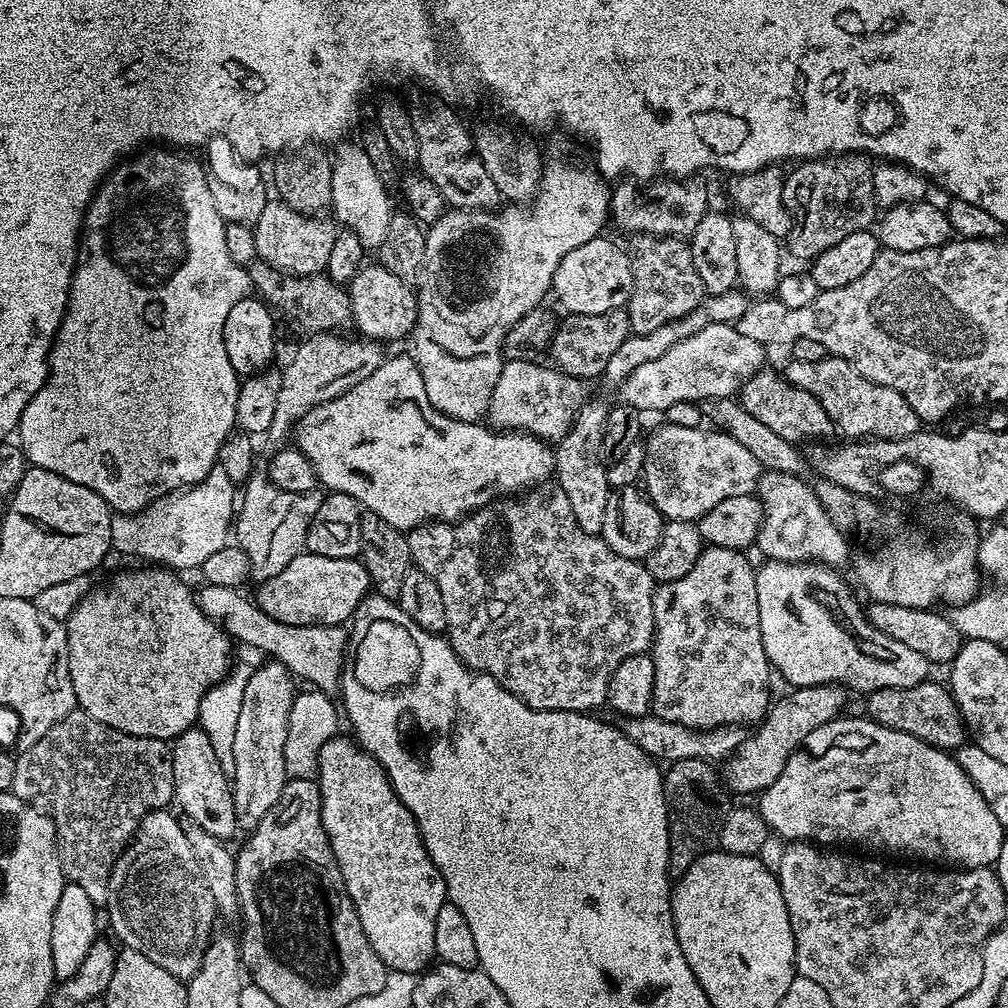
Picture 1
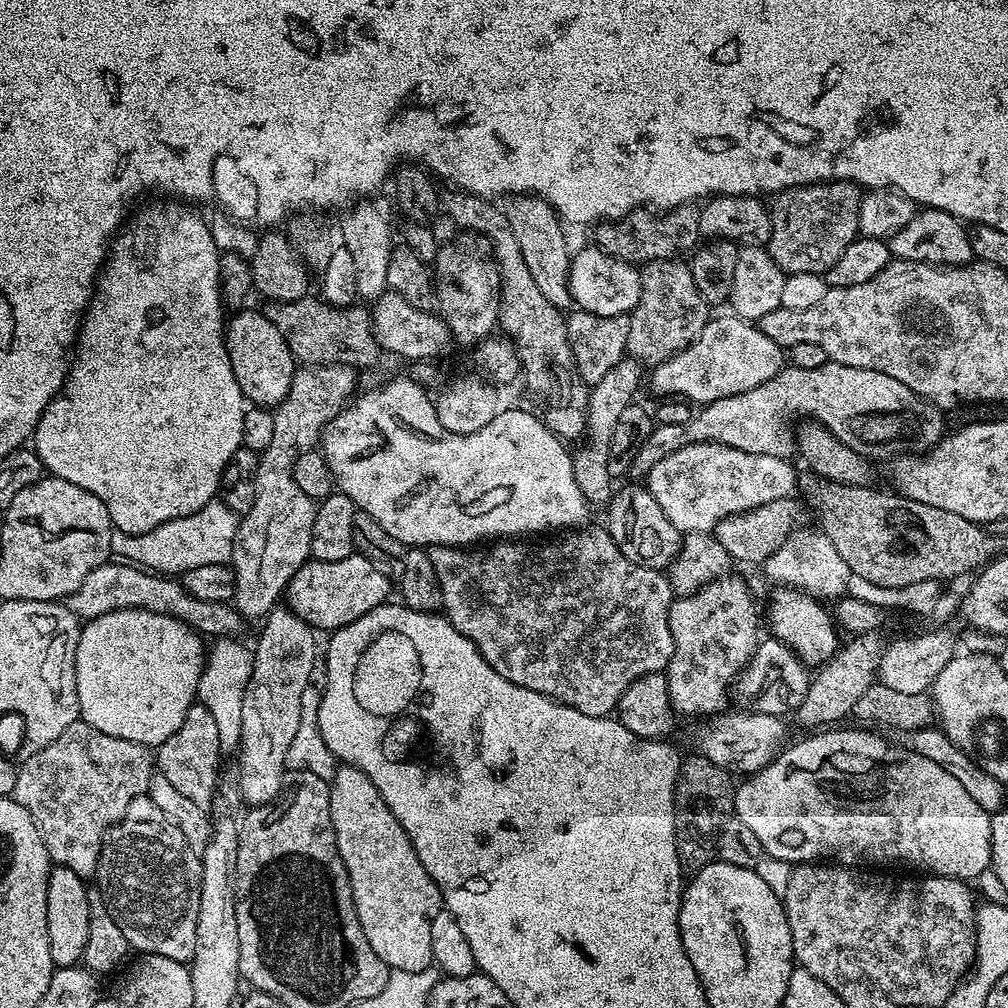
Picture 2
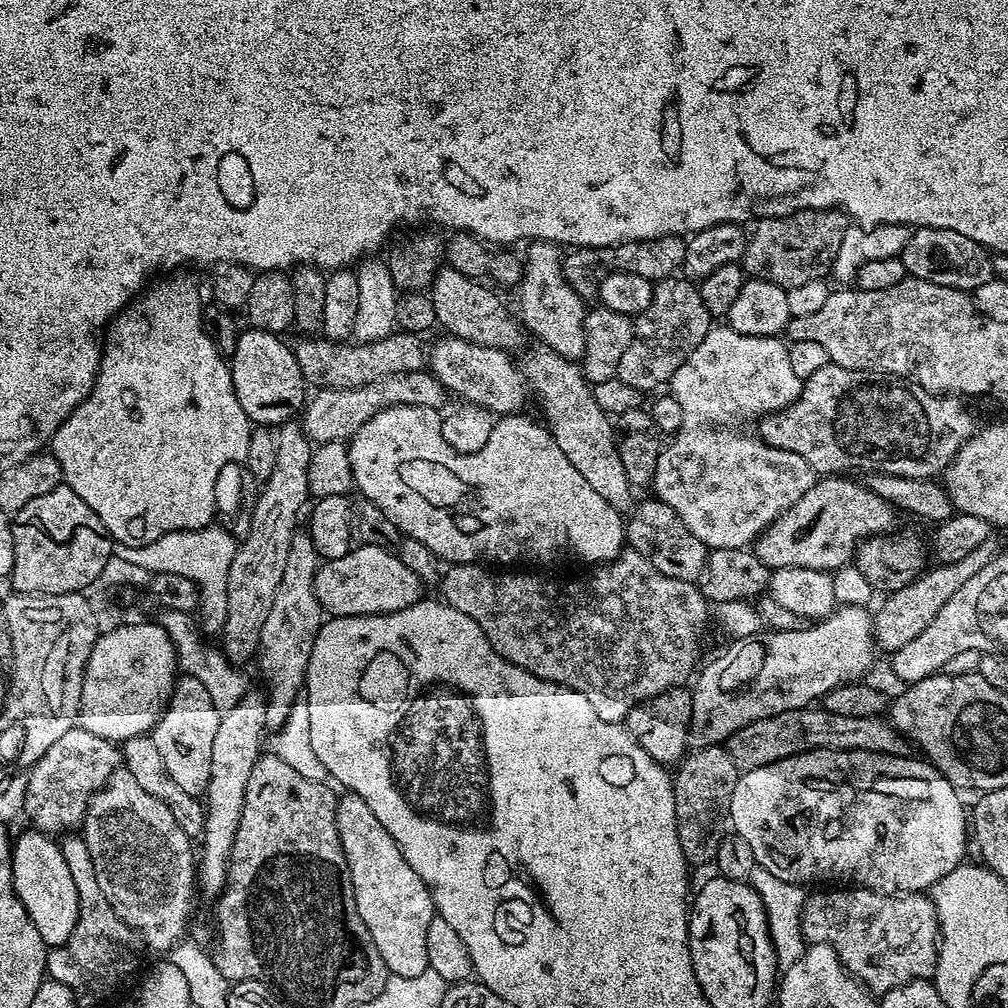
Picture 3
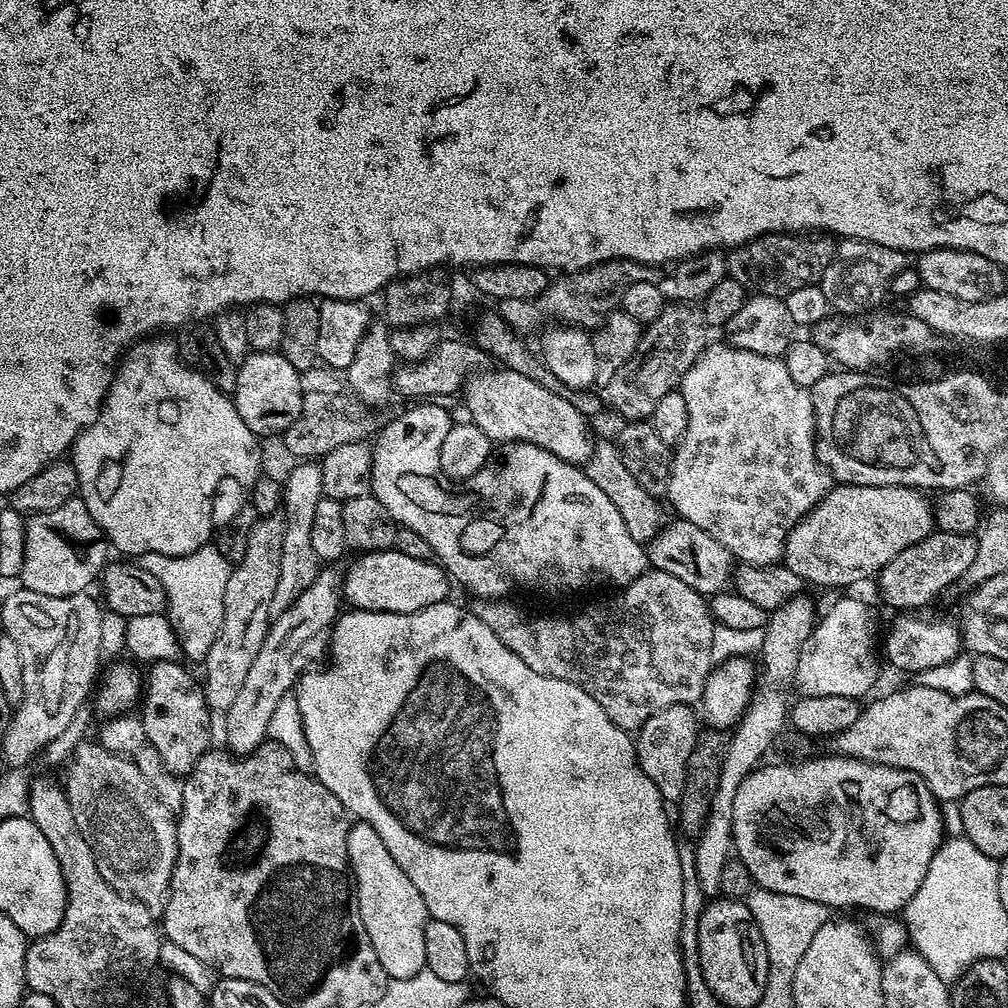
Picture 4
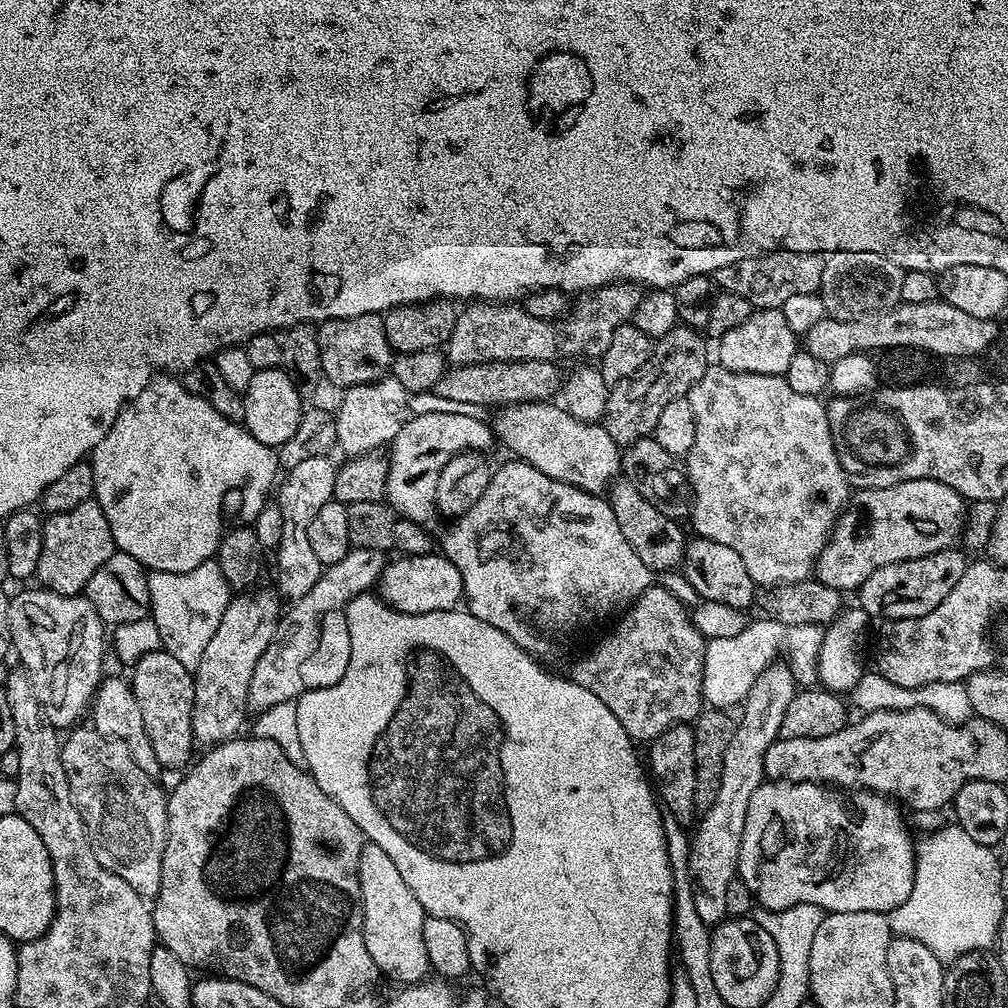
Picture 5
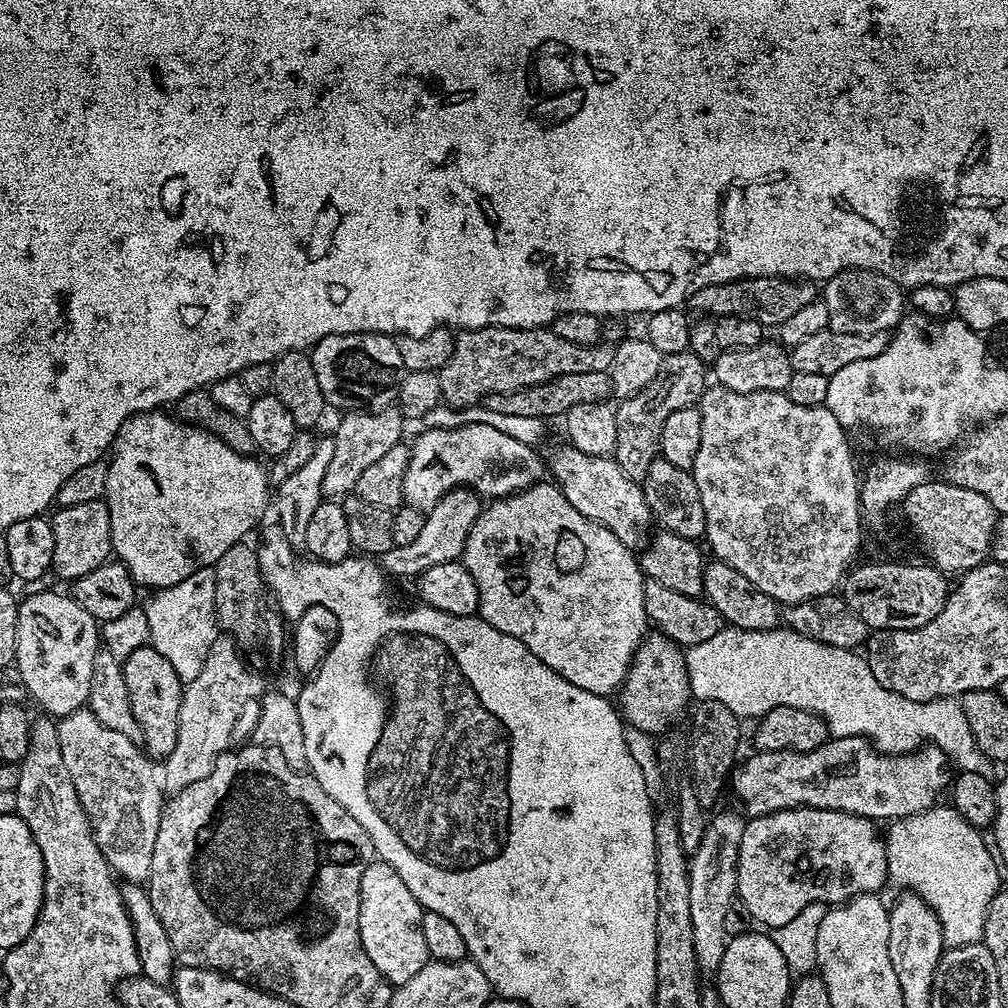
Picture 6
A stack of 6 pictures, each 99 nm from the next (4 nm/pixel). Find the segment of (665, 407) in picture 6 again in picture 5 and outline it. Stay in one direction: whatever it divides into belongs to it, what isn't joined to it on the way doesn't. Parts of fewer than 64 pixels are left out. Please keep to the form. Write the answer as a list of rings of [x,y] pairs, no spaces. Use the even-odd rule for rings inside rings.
[[[678,326],[670,334],[655,341],[652,356],[641,372],[629,380],[611,385],[608,389],[608,411],[602,421],[610,438],[619,446],[627,446],[652,436],[658,426],[658,414],[674,398],[687,396],[710,367],[705,337],[697,329]]]

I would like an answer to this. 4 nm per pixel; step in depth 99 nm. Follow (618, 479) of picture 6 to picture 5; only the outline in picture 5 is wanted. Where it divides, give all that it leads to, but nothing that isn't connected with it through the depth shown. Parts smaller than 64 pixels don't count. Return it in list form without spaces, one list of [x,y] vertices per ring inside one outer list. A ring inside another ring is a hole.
[[[549,401],[508,404],[499,412],[494,420],[494,432],[511,451],[509,453],[548,477],[592,495],[605,493],[612,481],[619,477],[622,452],[603,425],[583,423],[561,405]]]

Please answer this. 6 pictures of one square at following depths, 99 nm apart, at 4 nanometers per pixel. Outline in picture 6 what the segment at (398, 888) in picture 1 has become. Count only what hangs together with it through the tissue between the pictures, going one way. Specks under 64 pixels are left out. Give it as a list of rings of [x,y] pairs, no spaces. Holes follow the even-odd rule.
[[[377,858],[370,866],[366,866],[366,874],[362,874],[362,890],[360,891],[360,937],[362,946],[378,966],[378,970],[395,986],[410,982],[422,966],[429,962],[426,950],[426,938],[422,938],[422,918],[424,909],[406,890],[406,882],[398,878],[398,870]]]

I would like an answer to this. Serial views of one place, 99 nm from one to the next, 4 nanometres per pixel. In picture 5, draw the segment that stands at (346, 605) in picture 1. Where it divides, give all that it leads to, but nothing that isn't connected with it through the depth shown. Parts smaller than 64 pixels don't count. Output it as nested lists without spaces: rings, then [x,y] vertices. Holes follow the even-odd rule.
[[[429,554],[427,556],[400,556],[396,561],[385,563],[384,573],[378,581],[379,599],[396,609],[397,612],[414,614],[430,614],[431,612],[450,612],[457,607],[456,603],[464,600],[464,587],[462,574],[458,574],[458,566],[447,560],[442,554]]]

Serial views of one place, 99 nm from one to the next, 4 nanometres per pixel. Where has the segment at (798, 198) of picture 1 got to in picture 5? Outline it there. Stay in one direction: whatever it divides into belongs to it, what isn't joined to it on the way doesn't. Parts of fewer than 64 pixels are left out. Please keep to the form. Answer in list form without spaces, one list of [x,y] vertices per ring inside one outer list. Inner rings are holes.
[[[765,252],[763,256],[751,256],[718,269],[715,283],[738,298],[746,298],[753,309],[783,309],[784,303],[794,294],[817,294],[822,282],[825,257],[819,252]]]

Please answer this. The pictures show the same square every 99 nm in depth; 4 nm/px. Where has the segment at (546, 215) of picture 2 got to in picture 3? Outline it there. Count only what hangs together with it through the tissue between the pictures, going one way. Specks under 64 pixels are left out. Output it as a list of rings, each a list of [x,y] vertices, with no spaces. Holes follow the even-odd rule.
[[[534,240],[522,253],[523,276],[518,285],[520,314],[527,331],[533,332],[545,347],[565,360],[579,361],[584,355],[584,313],[586,302],[568,285],[564,276],[562,252],[547,240]]]

